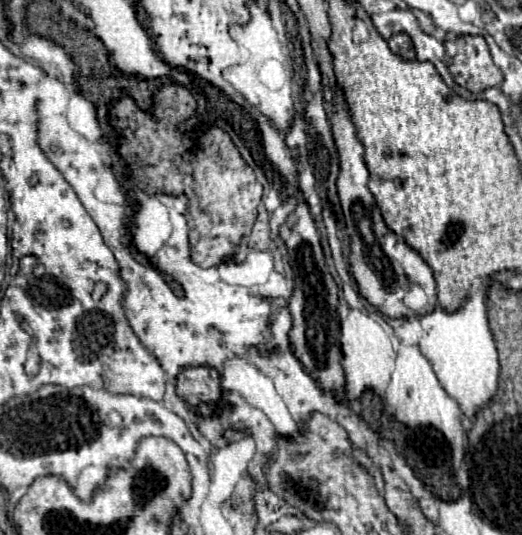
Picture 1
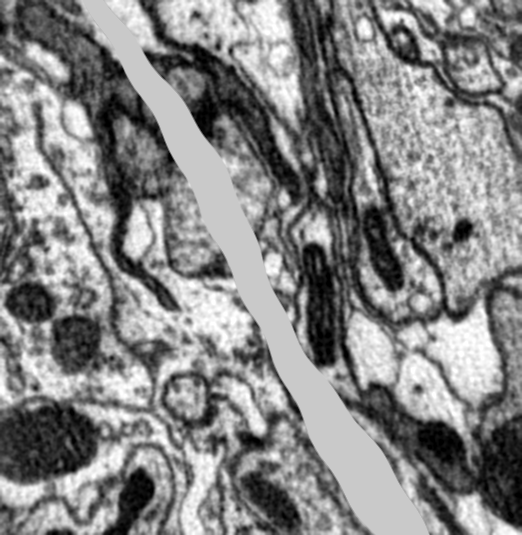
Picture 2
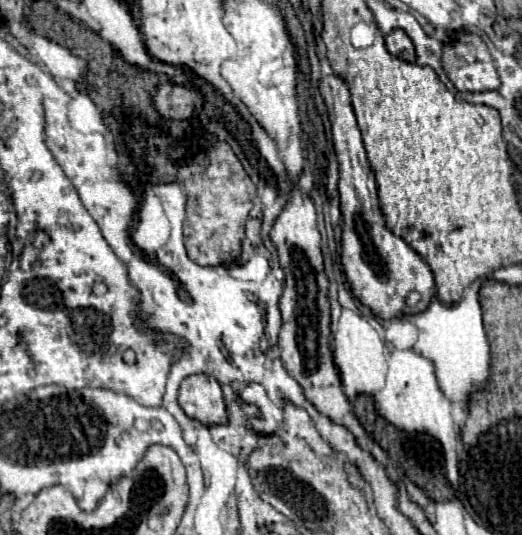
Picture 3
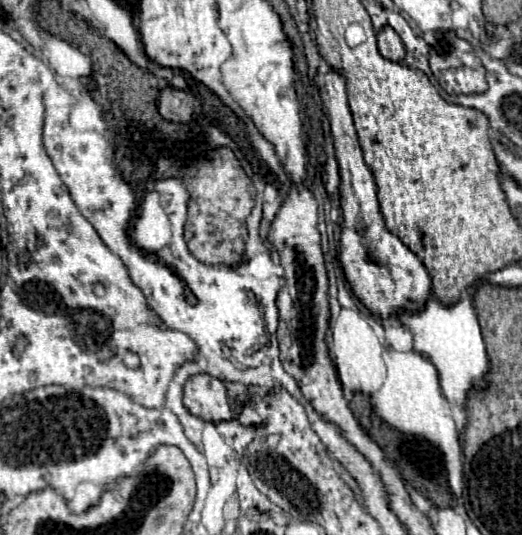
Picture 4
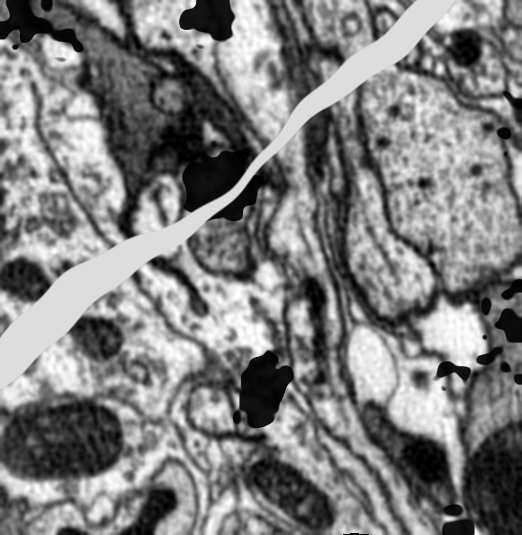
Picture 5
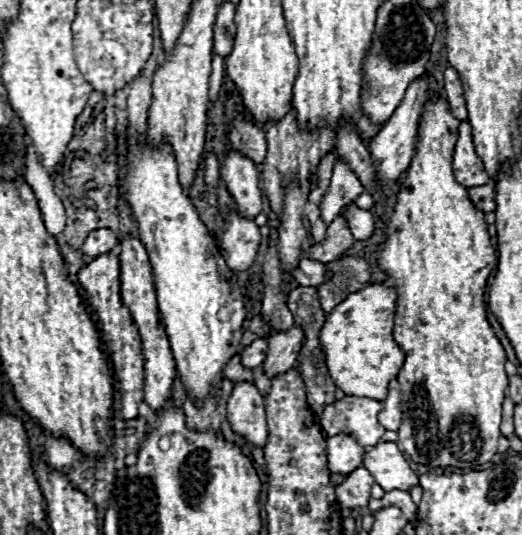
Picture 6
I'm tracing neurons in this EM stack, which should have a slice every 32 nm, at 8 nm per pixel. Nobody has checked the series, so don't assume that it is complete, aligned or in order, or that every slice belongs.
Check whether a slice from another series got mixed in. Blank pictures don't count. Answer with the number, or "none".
6

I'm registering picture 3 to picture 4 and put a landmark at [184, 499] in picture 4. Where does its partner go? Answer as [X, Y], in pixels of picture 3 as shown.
[177, 504]

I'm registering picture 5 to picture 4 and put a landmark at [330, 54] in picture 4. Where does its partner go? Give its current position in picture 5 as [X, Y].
[324, 43]

